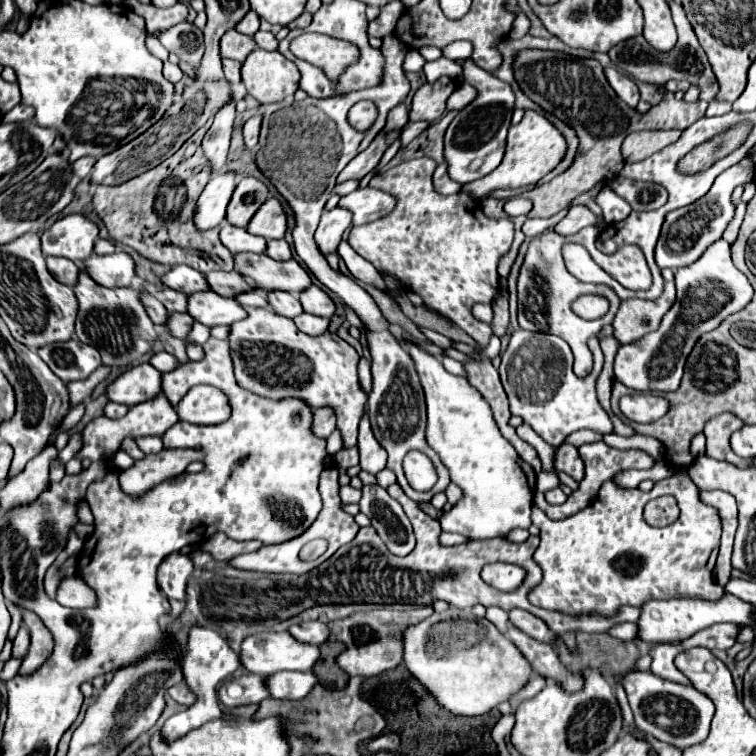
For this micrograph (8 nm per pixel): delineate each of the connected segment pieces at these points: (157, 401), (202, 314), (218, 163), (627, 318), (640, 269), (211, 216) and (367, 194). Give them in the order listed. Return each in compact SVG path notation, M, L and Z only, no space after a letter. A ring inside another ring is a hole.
M164 395L152 397L144 403L138 403L138 405L130 407L130 411L122 419L112 421L112 419L98 417L82 429L82 449L76 453L76 459L80 459L80 461L84 461L84 459L90 459L90 461L108 459L120 449L120 445L126 437L138 439L138 437L146 437L146 435L162 435L176 421L178 421L178 415L176 415L174 407L168 403L168 399Z
M200 291L188 297L188 315L206 327L216 327L244 319L246 311L232 297L220 297L214 295L214 291Z
M228 103L226 107L222 107L214 115L214 123L208 129L206 137L202 139L202 149L204 149L204 155L210 163L212 175L216 175L226 163L226 153L228 153L228 145L230 145L234 117L236 117L234 103Z
M666 283L664 293L654 301L644 299L626 299L620 303L620 309L614 317L614 337L624 343L634 343L646 333L654 331L666 311L676 299L674 283Z
M626 245L622 247L622 251L616 251L614 255L602 255L596 249L596 255L592 253L590 257L626 289L646 289L652 283L646 259L642 251L634 245Z
M220 173L220 177L214 177L202 191L202 195L196 201L194 209L194 227L198 231L214 229L224 221L226 215L226 203L230 201L230 195L236 187L236 175L234 173Z
M364 187L342 197L338 207L344 207L352 213L352 225L364 225L382 215L388 215L394 209L394 199L384 191Z

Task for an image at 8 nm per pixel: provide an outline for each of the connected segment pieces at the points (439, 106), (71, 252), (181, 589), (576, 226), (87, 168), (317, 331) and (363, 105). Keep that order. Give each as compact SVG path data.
M440 77L436 83L428 83L426 89L421 87L412 97L409 121L434 121L446 111L446 99L454 91L456 81L450 77Z
M66 215L42 233L42 253L82 263L90 257L98 225L84 215Z
M172 553L158 567L158 585L168 599L186 597L186 581L192 575L192 561L186 555Z
M578 205L578 207L572 207L572 209L568 211L568 215L554 227L554 231L556 231L558 235L574 235L574 233L578 233L582 227L588 227L588 225L594 225L594 227L598 225L598 229L604 229L604 227L606 227L604 219L596 217L588 207Z
M80 157L80 159L76 159L74 163L72 163L72 169L74 169L74 173L82 179L82 177L86 177L90 171L92 171L92 167L94 167L94 163L96 163L96 159L94 157Z
M302 313L298 317L292 319L296 323L296 327L300 331L304 331L306 335L322 335L328 327L328 319L322 319L322 317L316 317L316 315L310 315L310 313Z
M370 101L356 103L348 113L348 123L358 131L368 131L376 119L376 107Z

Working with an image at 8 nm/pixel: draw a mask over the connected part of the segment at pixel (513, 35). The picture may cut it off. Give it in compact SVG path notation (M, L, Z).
M518 15L516 17L516 21L514 21L514 27L512 27L512 31L508 33L508 37L510 39L520 39L520 37L524 37L526 33L528 33L528 27L530 27L530 21L526 19L526 15Z

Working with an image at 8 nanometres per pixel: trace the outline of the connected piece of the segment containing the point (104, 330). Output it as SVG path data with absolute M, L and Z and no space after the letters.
M80 271L78 285L74 287L76 299L78 299L78 317L76 317L76 335L82 343L94 345L104 363L110 367L122 367L130 365L132 361L140 359L150 351L150 343L156 339L154 323L146 315L140 293L144 289L140 287L128 287L128 289L106 289L98 287L84 271Z

